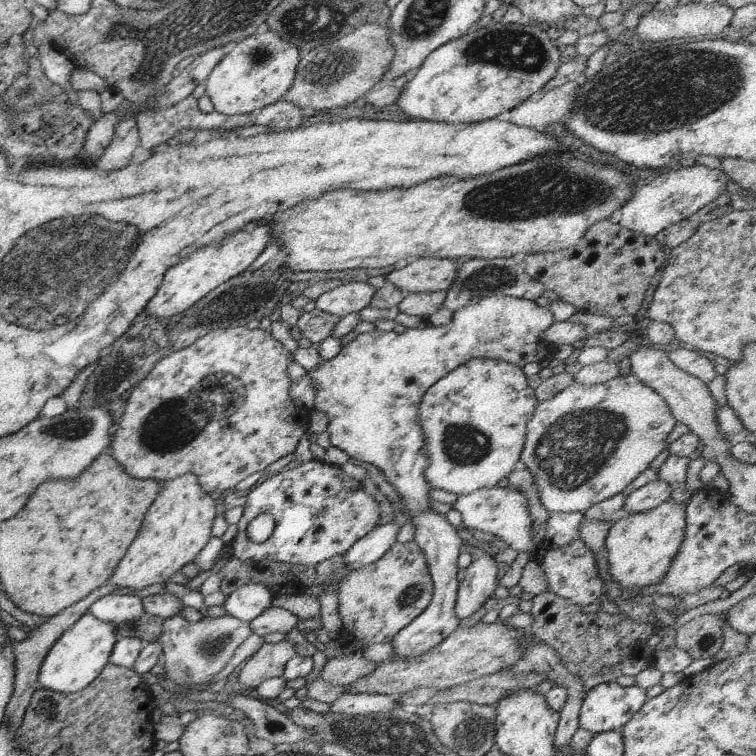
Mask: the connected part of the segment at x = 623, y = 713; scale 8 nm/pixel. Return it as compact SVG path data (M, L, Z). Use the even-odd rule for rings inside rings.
M615 682L600 683L588 690L579 714L579 728L592 734L619 730L647 701L645 689L624 687Z

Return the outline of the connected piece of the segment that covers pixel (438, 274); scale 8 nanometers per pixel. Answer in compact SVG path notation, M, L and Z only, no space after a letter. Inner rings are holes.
M425 257L410 260L386 275L387 283L404 294L443 291L446 293L457 279L461 261Z

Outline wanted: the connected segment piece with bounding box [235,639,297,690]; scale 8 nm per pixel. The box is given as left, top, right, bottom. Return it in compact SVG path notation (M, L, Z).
M286 639L278 644L264 643L262 648L244 664L235 685L256 690L265 681L282 677L285 665L295 655L297 655L297 648Z

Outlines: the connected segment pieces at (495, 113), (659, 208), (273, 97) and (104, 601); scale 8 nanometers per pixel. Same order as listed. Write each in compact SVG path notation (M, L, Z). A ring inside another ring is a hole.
M539 24L475 27L428 54L395 104L406 117L436 123L499 118L544 87L561 64L560 49Z
M697 163L691 167L675 167L671 171L656 176L654 180L649 180L648 184L642 184L634 192L634 196L620 208L615 221L626 230L654 238L662 230L696 214L708 202L714 202L718 194L720 196L728 194L727 182L732 178L726 176L724 172L726 170L720 167L712 169Z
M270 29L264 34L253 34L233 44L227 50L226 55L215 65L204 82L206 84L205 96L210 99L213 111L230 118L260 111L286 97L288 90L295 82L299 60L298 48L294 44L282 40Z
M106 594L88 608L91 616L106 623L126 623L142 617L143 600L130 594Z

